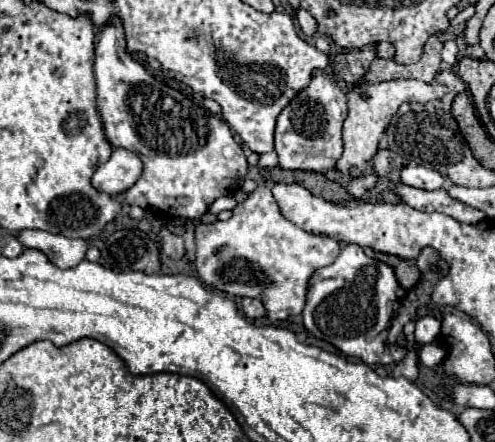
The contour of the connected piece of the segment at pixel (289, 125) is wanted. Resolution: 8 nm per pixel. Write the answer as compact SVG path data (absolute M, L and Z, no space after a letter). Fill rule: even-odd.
M316 71L310 79L310 85L302 89L278 115L274 149L280 157L280 167L316 173L326 173L328 169L334 169L336 161L342 155L342 123L346 115L346 91L326 73Z

